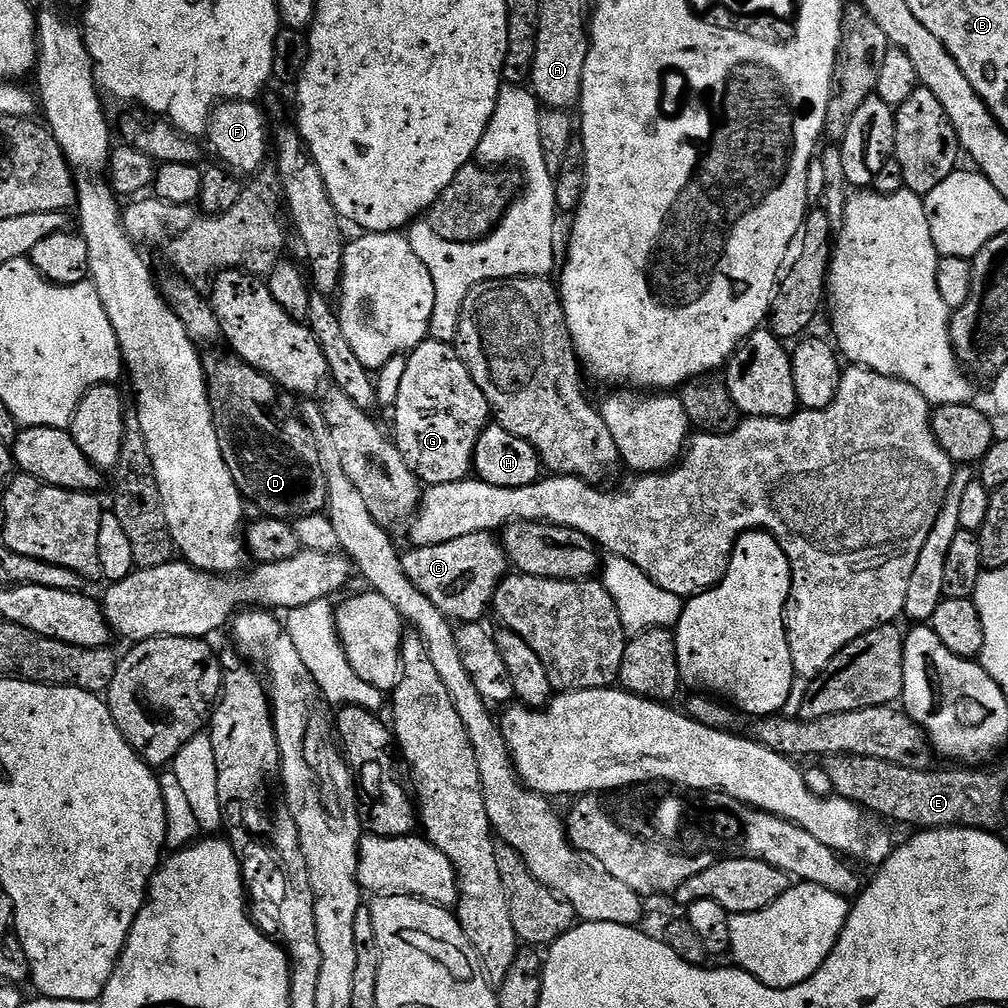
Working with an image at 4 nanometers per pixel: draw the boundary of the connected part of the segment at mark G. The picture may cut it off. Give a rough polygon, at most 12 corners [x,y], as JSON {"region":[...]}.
{"region":[[452,344],[407,353],[394,443],[425,485],[469,479],[487,395]]}

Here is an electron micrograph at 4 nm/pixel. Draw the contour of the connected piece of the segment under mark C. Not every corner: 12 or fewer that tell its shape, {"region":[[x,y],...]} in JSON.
{"region":[[491,532],[414,546],[415,588],[453,622],[483,621],[510,572]]}

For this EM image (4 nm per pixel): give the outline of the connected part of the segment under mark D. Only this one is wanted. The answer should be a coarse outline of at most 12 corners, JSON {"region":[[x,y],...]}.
{"region":[[233,351],[203,353],[222,454],[265,517],[323,513],[315,438]]}

